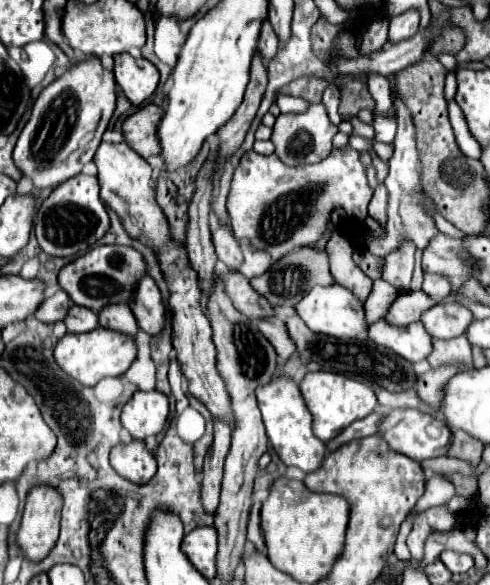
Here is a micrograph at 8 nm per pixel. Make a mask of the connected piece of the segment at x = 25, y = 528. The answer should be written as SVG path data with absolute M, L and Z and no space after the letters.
M32 487L26 499L16 545L28 561L42 561L56 545L62 497L50 487Z

